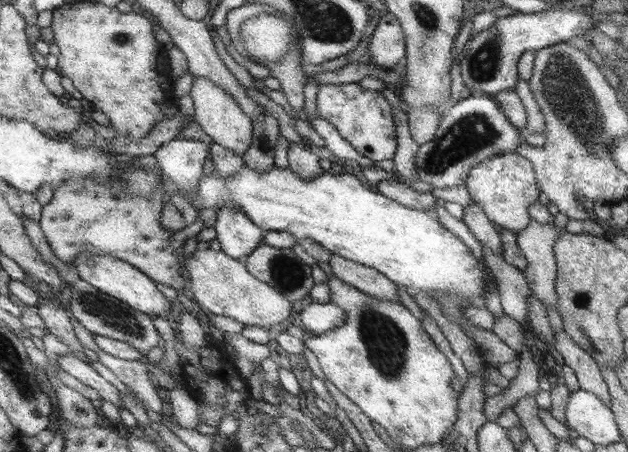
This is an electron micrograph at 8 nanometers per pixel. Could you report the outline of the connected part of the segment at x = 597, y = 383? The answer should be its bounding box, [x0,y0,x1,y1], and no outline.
[553,329,612,406]

